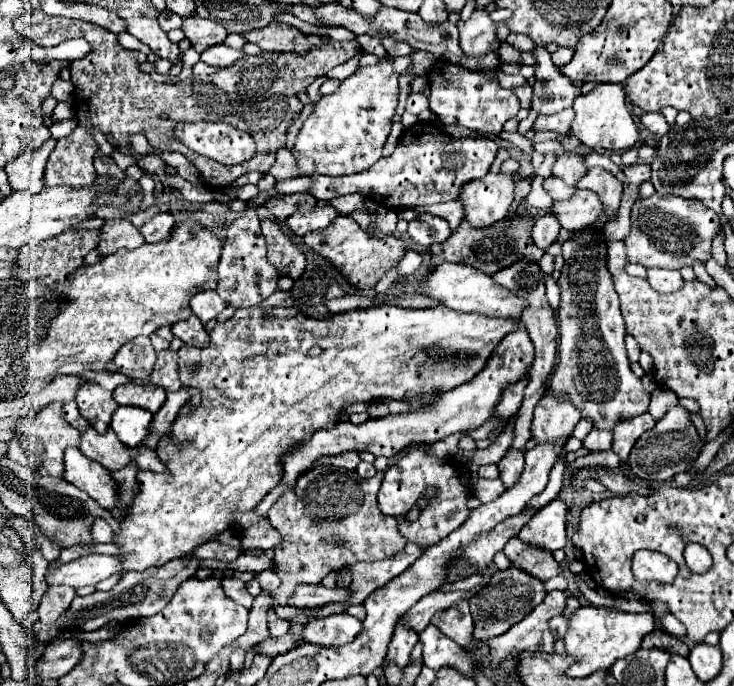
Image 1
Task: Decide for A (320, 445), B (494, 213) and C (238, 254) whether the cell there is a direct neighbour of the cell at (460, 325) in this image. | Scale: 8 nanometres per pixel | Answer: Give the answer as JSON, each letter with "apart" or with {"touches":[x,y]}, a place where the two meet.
{"A":{"touches":[486,362]},"B":"apart","C":{"touches":[248,307]}}

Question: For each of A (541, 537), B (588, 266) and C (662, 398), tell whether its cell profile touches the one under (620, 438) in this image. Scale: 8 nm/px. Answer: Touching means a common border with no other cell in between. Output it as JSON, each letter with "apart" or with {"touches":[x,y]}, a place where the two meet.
{"A":"apart","B":{"touches":[627,419]},"C":{"touches":[652,415]}}

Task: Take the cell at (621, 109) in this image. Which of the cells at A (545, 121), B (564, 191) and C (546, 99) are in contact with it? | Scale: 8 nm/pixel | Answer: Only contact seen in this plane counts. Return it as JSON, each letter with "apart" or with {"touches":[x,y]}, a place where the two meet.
{"A":{"touches":[572,120]},"B":"apart","C":{"touches":[573,100]}}

